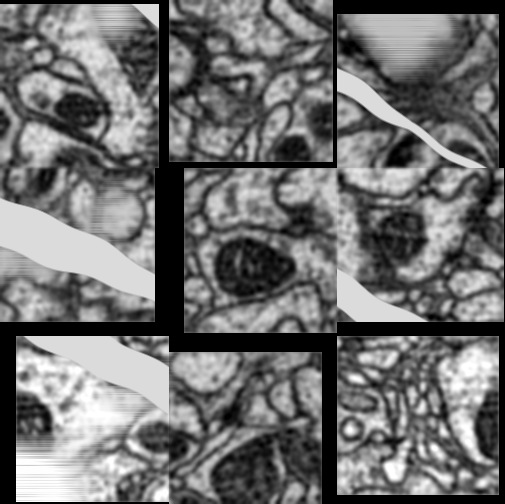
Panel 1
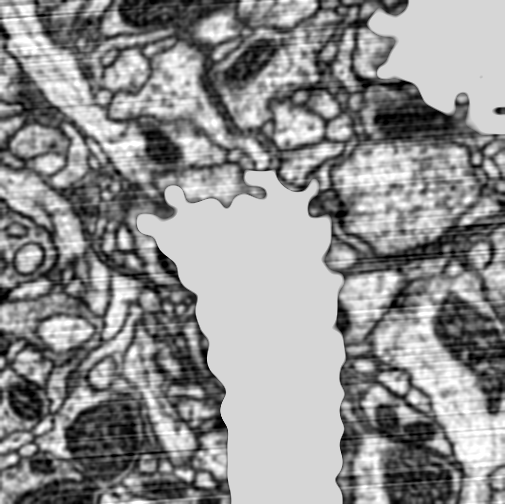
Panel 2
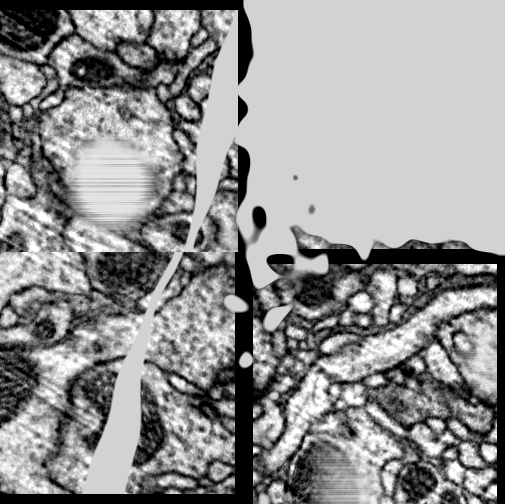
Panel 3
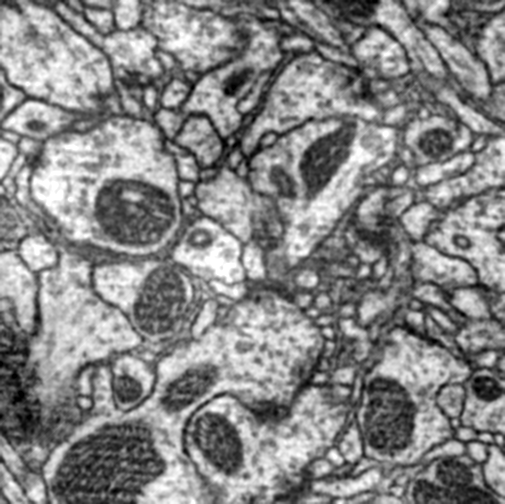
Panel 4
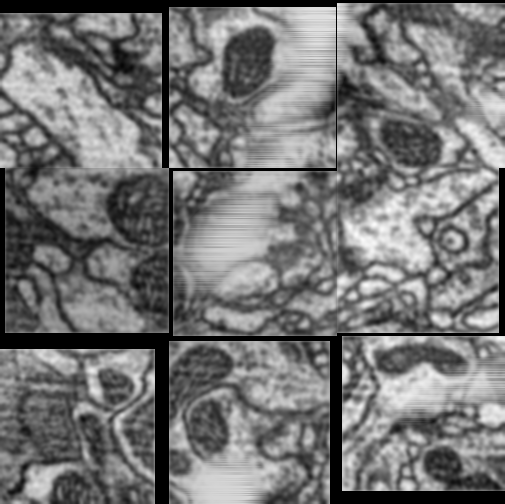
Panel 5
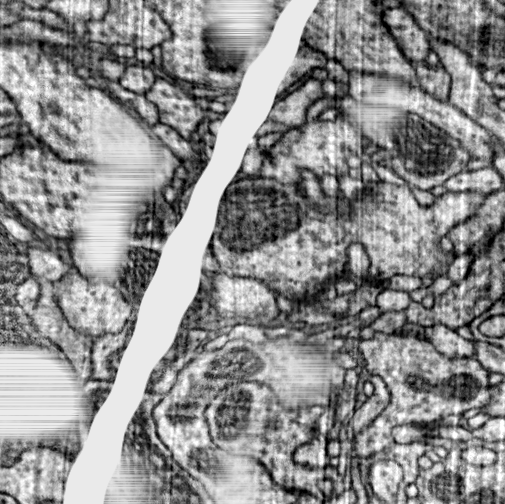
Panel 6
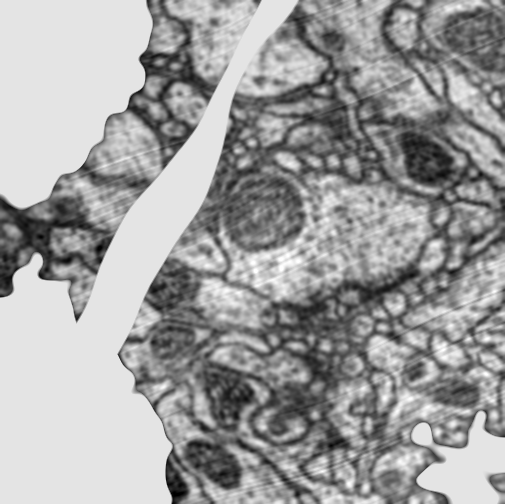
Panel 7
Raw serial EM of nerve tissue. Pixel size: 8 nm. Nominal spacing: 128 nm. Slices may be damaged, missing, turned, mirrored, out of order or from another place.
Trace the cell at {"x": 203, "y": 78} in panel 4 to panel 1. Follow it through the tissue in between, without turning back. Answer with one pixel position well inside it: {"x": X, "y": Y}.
{"x": 465, "y": 282}

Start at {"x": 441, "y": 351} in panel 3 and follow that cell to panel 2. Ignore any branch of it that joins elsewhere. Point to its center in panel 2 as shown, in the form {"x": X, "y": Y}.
{"x": 35, "y": 289}

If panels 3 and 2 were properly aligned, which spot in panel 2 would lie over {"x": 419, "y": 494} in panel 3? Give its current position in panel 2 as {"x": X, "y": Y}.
{"x": 17, "y": 405}

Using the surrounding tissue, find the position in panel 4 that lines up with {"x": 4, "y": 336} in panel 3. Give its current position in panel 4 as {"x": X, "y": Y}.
{"x": 88, "y": 421}

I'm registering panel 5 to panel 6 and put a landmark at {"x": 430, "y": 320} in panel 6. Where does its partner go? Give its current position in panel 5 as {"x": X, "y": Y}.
{"x": 407, "y": 310}

